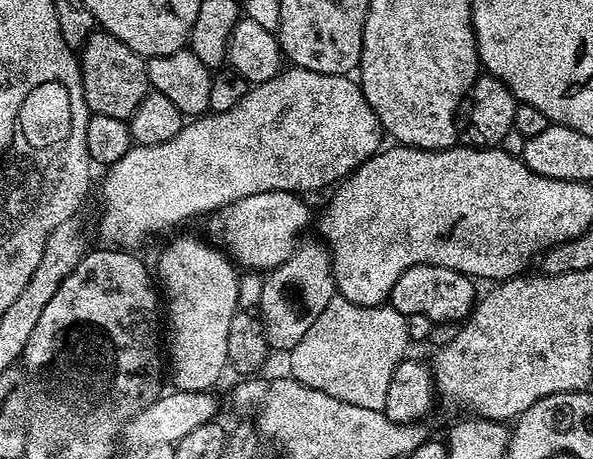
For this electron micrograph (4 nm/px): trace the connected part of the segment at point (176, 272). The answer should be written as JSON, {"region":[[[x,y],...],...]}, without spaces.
{"region":[[[177,237],[160,254],[159,272],[157,268],[157,280],[165,297],[165,328],[171,331],[169,380],[181,392],[205,392],[216,387],[223,368],[228,367],[229,325],[240,311],[240,269],[226,252],[203,240]]]}

